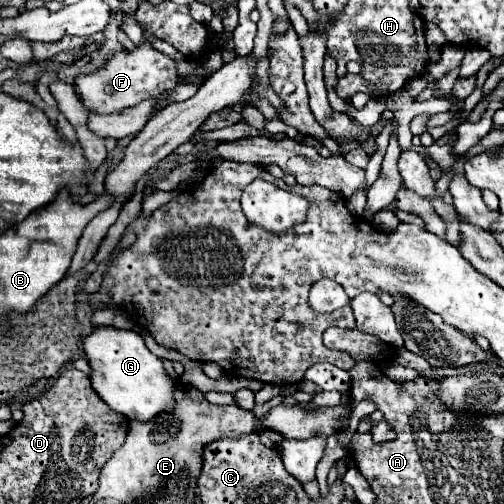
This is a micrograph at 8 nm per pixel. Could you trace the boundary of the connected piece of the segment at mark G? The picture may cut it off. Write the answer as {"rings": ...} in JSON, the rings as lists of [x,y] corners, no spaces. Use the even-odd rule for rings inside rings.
{"rings":[[[98,326],[84,338],[84,352],[92,370],[92,388],[112,410],[130,420],[146,422],[148,418],[166,410],[168,404],[174,406],[174,380],[166,376],[162,360],[146,348],[144,338],[138,332]]]}

